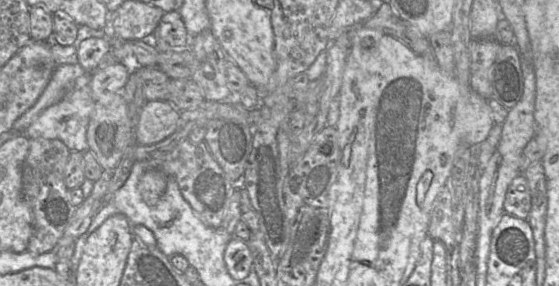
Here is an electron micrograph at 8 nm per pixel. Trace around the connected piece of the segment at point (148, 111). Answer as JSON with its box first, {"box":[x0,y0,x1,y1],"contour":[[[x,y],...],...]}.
{"box":[134,101,180,144],"contour":[[[146,101],[136,121],[134,130],[136,143],[155,144],[169,137],[176,130],[180,112],[168,101]]]}

